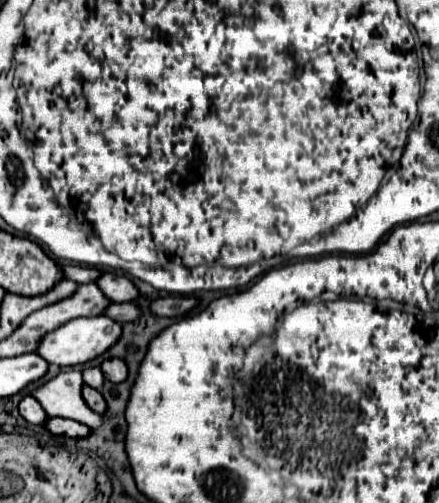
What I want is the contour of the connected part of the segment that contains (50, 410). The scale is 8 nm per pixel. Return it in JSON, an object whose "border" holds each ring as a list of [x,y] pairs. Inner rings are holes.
{"border":[[[67,370],[59,372],[55,378],[39,384],[31,396],[43,406],[47,416],[59,416],[77,420],[89,428],[97,428],[101,424],[101,414],[89,410],[89,406],[81,398],[81,372]]]}

